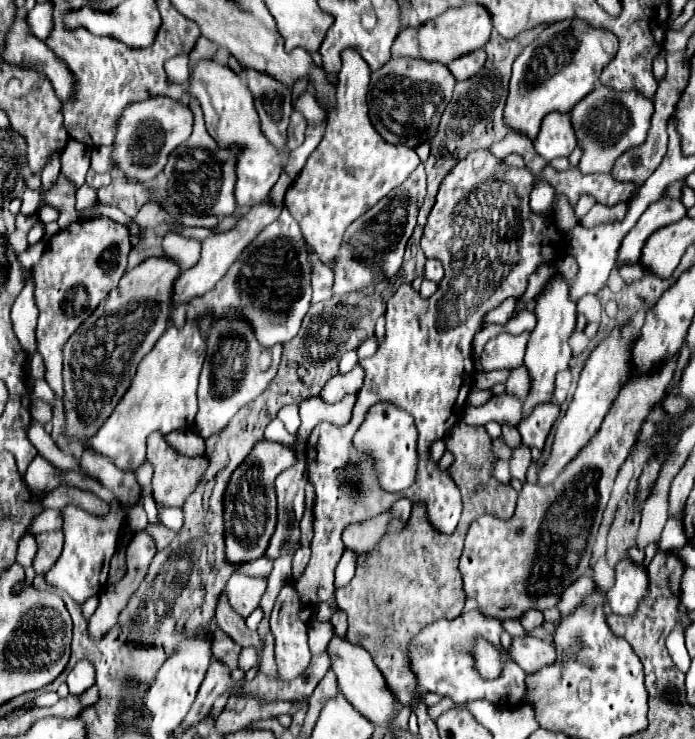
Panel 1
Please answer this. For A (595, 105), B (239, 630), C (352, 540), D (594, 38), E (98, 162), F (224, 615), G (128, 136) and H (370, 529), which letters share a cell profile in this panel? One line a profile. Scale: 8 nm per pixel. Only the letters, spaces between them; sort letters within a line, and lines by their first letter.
A
B F
C H
D
E
G

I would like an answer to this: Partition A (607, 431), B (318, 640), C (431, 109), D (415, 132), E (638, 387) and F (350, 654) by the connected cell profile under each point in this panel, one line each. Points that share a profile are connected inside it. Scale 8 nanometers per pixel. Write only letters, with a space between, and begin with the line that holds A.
A E
B
C D
F

